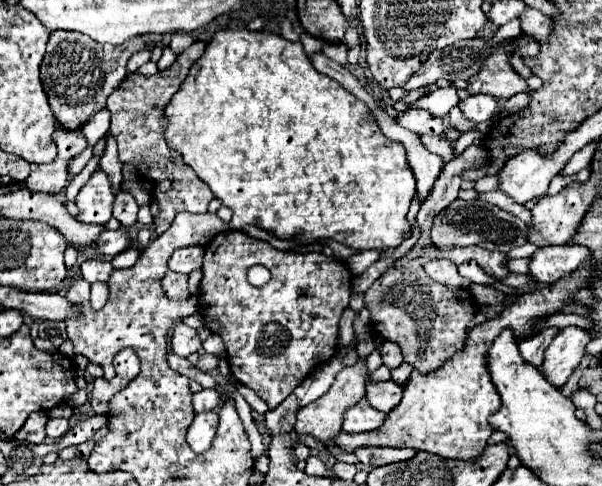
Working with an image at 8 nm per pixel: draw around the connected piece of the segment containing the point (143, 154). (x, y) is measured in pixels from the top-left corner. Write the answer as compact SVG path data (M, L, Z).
M194 42L176 58L176 62L170 68L160 70L154 76L146 78L136 72L128 74L118 86L118 90L110 94L110 100L108 100L108 110L112 114L110 132L118 142L120 162L132 164L136 168L138 178L152 186L152 200L158 202L160 212L154 216L156 234L164 234L170 228L174 216L182 210L196 212L196 214L206 212L210 200L214 198L210 190L202 186L198 178L194 176L194 172L182 162L178 152L168 148L164 140L164 128L162 128L166 104L180 90L184 78L188 76L190 66L194 64L194 60L198 60L204 54L204 48L206 48L206 42Z

